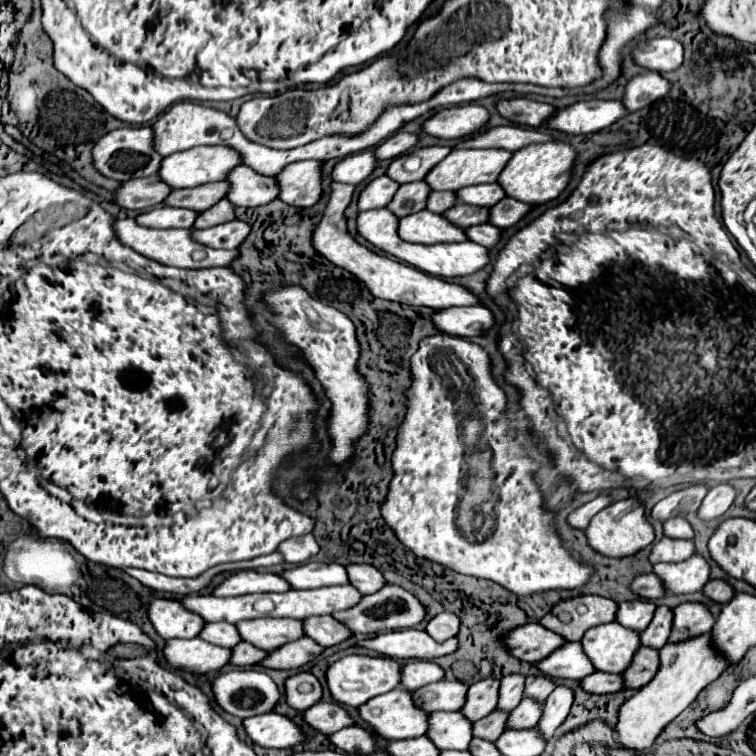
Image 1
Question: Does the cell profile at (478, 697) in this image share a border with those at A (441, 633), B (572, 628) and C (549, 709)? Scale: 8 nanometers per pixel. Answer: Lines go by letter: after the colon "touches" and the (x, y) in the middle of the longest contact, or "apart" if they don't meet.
A: apart
B: apart
C: apart

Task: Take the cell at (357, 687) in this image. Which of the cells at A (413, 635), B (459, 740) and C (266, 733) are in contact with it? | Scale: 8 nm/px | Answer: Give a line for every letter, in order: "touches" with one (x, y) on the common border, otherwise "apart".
A: touches (386, 656)
B: apart
C: apart

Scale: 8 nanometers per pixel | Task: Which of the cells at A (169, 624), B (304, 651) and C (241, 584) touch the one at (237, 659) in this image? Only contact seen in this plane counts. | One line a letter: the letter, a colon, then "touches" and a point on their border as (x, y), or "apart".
A: apart
B: touches (262, 658)
C: apart

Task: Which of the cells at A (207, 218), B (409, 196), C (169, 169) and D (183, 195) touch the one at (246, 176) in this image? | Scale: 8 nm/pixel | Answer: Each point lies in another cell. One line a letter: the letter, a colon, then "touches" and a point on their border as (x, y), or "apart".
A: touches (230, 202)
B: apart
C: touches (231, 169)
D: touches (227, 189)

